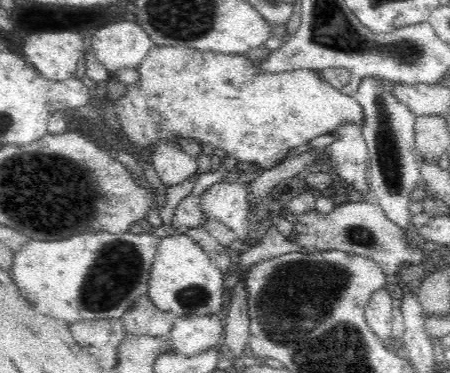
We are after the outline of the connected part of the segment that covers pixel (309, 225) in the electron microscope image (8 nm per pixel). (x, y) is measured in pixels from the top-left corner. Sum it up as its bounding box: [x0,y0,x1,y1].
[291,201,423,276]

